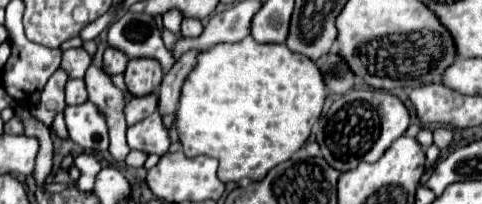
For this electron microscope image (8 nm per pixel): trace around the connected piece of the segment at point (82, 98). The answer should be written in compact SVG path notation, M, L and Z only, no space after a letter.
M68 80L66 82L66 104L84 104L88 100L86 96L86 84L84 80Z

